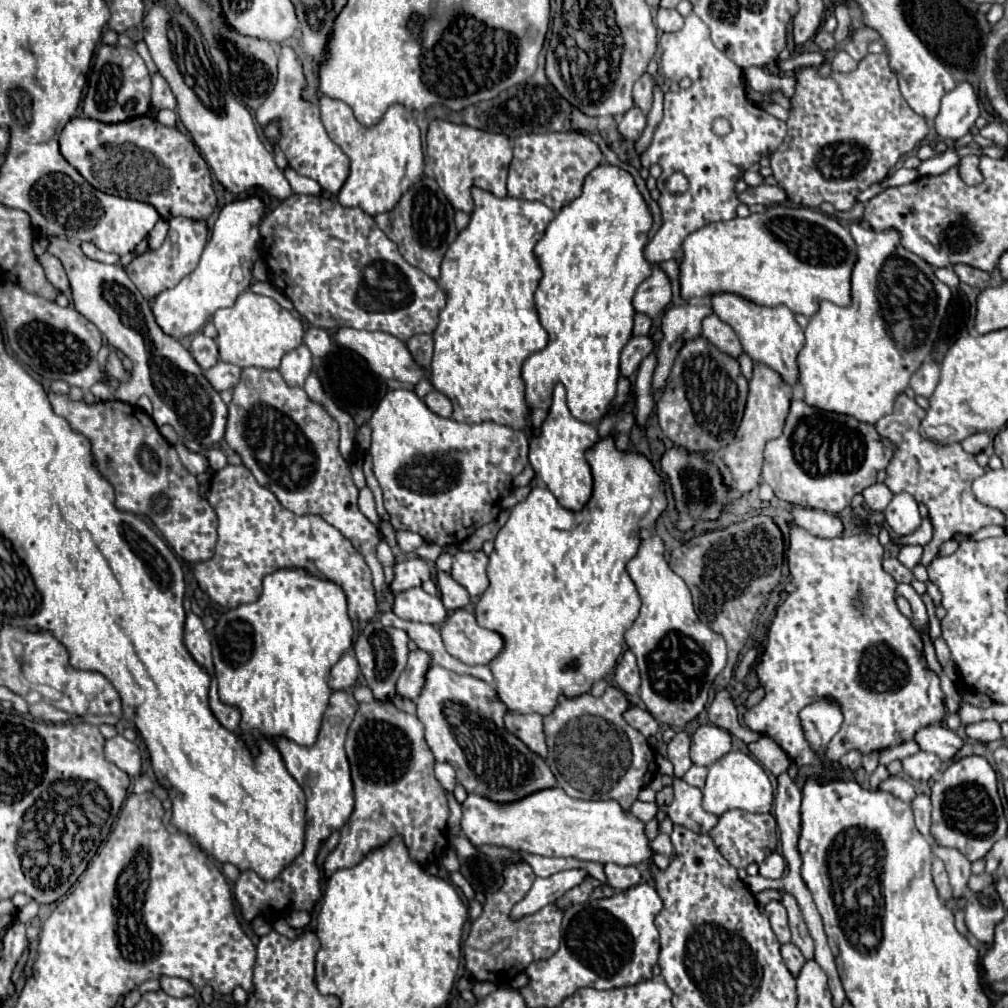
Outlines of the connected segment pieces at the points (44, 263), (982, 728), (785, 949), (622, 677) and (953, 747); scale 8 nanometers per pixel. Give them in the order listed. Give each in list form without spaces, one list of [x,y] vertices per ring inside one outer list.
[[[44,252],[44,254],[38,258],[38,262],[40,262],[40,266],[44,268],[44,274],[46,274],[48,282],[50,282],[58,292],[62,292],[62,294],[68,296],[68,294],[70,294],[70,284],[68,284],[66,272],[64,272],[60,260],[54,258],[54,256],[50,256],[48,252]]]
[[[982,720],[976,724],[968,724],[968,726],[964,726],[964,730],[966,730],[968,738],[978,740],[978,742],[990,742],[990,740],[1002,738],[1000,724],[996,720]]]
[[[788,942],[788,944],[782,944],[782,946],[780,946],[780,952],[782,952],[782,958],[784,958],[784,962],[786,962],[788,970],[796,976],[796,974],[800,972],[800,968],[802,968],[804,960],[806,960],[806,958],[802,956],[800,948],[798,948],[796,944]]]
[[[630,650],[624,652],[624,656],[620,658],[616,670],[614,670],[614,680],[616,684],[630,696],[638,694],[638,688],[640,688],[640,672],[638,672],[638,666],[636,666],[636,658]]]
[[[932,724],[932,726],[920,728],[914,734],[914,742],[920,746],[920,750],[936,754],[942,762],[950,760],[964,744],[964,740],[944,724]]]

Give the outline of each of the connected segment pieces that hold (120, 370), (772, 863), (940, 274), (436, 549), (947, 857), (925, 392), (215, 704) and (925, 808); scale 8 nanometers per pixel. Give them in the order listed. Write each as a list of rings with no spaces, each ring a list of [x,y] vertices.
[[[112,350],[112,354],[110,354],[110,358],[108,358],[108,362],[106,362],[106,370],[108,370],[108,374],[112,374],[114,378],[118,378],[120,382],[128,382],[130,380],[130,370],[126,370],[124,366],[122,366],[122,362],[120,362],[120,358],[118,358],[118,354]]]
[[[772,852],[760,864],[760,876],[764,876],[764,878],[782,878],[784,876],[784,868],[786,868],[786,860],[782,858],[782,854]]]
[[[950,266],[944,268],[934,268],[934,274],[938,280],[942,280],[944,284],[948,284],[950,288],[958,288],[958,276],[954,274],[954,270]]]
[[[424,542],[424,544],[422,544],[420,548],[416,548],[414,552],[416,552],[416,556],[420,556],[420,558],[424,558],[424,560],[436,560],[436,558],[438,558],[438,554],[442,552],[442,548],[440,548],[438,544]]]
[[[936,842],[932,844],[932,852],[944,860],[954,896],[962,896],[968,888],[966,882],[970,878],[970,860],[962,852],[958,852],[956,848],[946,848],[946,846],[940,846]]]
[[[928,360],[928,362],[922,364],[922,368],[918,368],[918,370],[912,374],[912,378],[910,378],[910,388],[912,388],[916,394],[920,394],[920,396],[930,398],[932,392],[934,392],[934,388],[938,386],[938,376],[940,376],[940,366],[938,366],[938,362]]]
[[[212,680],[212,684],[210,684],[210,710],[226,730],[230,730],[230,732],[238,730],[238,722],[240,722],[238,710],[234,706],[220,702],[218,692],[216,692],[216,680]]]
[[[918,794],[918,796],[914,798],[914,802],[912,802],[912,810],[914,810],[914,818],[916,818],[916,828],[918,828],[918,832],[920,832],[924,838],[932,840],[932,834],[930,834],[930,810],[932,810],[930,798],[924,796],[924,794]]]

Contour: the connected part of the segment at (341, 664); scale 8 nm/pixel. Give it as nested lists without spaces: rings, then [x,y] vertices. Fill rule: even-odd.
[[[346,652],[332,668],[330,672],[330,688],[332,690],[348,690],[358,682],[360,676],[360,668],[358,668],[358,660],[356,656],[352,656],[350,652]]]

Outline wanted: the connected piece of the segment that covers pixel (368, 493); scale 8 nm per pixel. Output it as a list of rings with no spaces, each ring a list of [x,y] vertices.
[[[364,486],[364,488],[360,490],[360,496],[358,496],[358,506],[360,506],[362,514],[364,514],[366,518],[370,518],[370,520],[378,526],[380,518],[378,518],[378,512],[376,512],[376,508],[374,508],[374,496],[372,496],[372,490],[370,490],[368,486]]]

